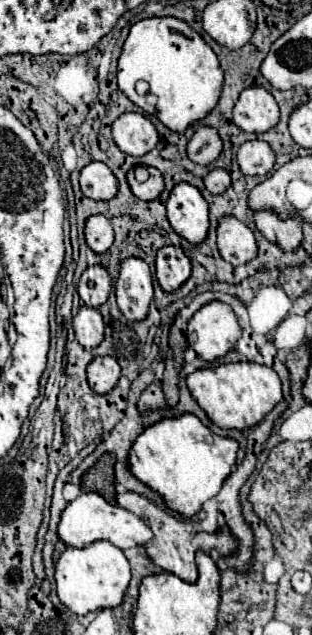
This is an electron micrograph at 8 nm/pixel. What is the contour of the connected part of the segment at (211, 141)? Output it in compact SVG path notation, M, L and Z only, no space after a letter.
M199 127L193 137L187 143L187 157L193 163L209 165L213 163L221 153L221 137L217 135L215 127Z

